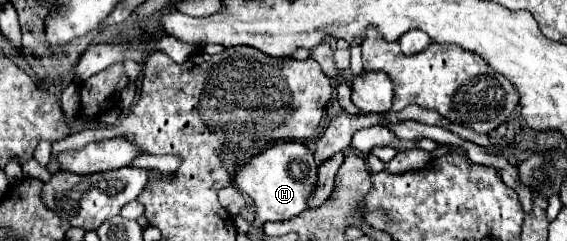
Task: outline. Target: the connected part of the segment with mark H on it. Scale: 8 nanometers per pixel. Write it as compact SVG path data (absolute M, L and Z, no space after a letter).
M279 141L269 149L253 155L249 161L235 165L235 185L247 193L257 207L257 225L265 221L287 221L307 209L307 197L317 181L313 151L297 141Z

